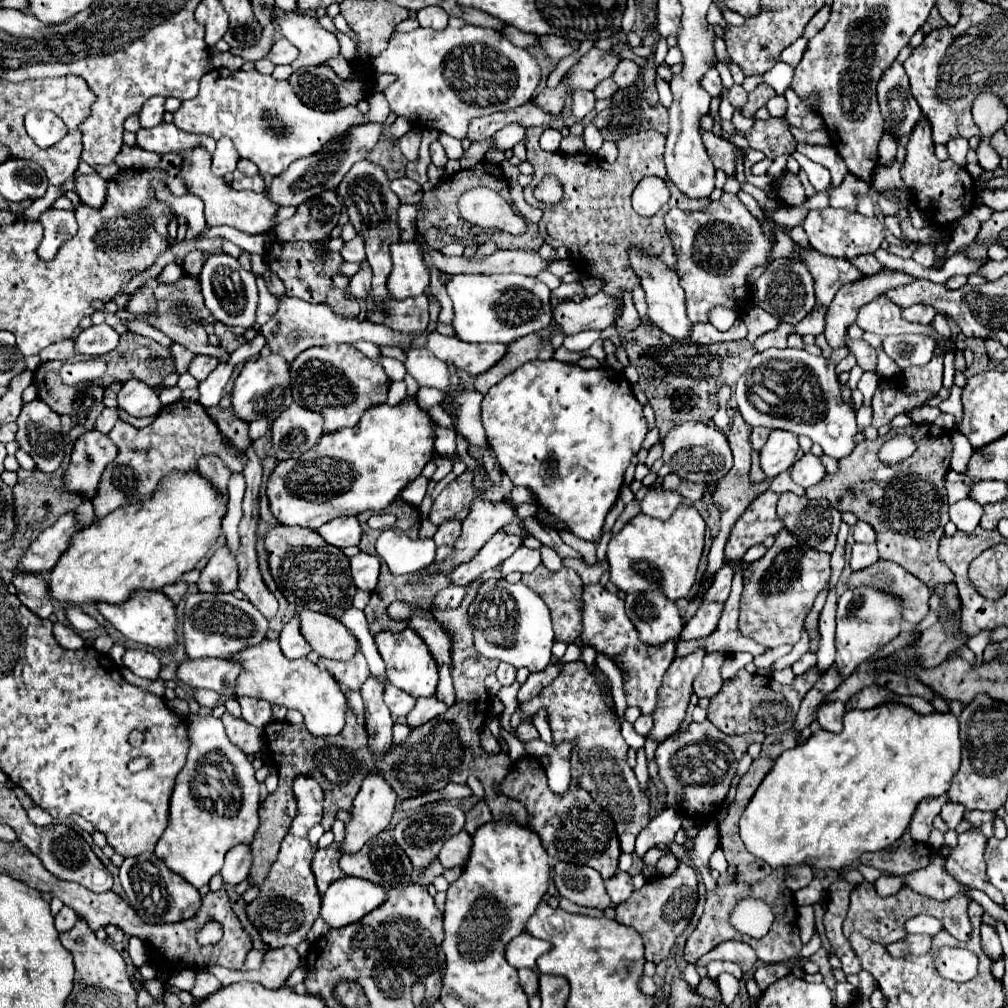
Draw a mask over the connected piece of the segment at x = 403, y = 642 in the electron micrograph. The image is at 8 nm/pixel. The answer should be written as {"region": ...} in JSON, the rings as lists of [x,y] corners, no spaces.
{"region":[[[405,629],[401,633],[379,633],[375,635],[375,643],[379,647],[379,653],[385,661],[387,667],[387,681],[395,687],[399,687],[401,691],[417,697],[433,697],[435,695],[435,687],[437,687],[437,663],[431,657],[429,649],[425,647],[425,643],[417,637],[415,631]]]}

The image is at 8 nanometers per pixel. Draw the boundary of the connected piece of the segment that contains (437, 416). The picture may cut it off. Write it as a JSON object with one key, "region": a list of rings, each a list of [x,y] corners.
{"region":[[[433,405],[431,409],[429,409],[429,415],[437,421],[437,423],[441,423],[443,427],[449,427],[449,429],[453,429],[453,423],[451,423],[451,419],[449,419],[449,415],[441,409],[441,405]]]}

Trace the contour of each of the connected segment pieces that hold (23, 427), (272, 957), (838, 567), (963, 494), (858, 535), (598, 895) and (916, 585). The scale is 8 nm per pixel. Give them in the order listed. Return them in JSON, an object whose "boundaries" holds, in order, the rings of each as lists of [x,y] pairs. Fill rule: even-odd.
{"boundaries":[[[[35,399],[23,405],[17,425],[17,441],[35,459],[37,469],[55,471],[65,453],[59,415],[41,399]]],[[[293,947],[273,949],[265,953],[263,965],[257,971],[229,971],[223,967],[207,967],[203,971],[213,973],[223,985],[235,981],[255,981],[267,989],[279,989],[285,985],[287,977],[299,967],[299,953]]],[[[843,521],[841,527],[839,527],[839,537],[837,537],[837,547],[831,555],[831,567],[833,567],[833,575],[831,575],[831,581],[829,585],[835,585],[839,581],[839,575],[843,571],[843,565],[845,565],[845,541],[847,541],[847,533],[849,533],[849,525]]],[[[946,481],[947,501],[949,506],[967,497],[970,487],[961,481]]],[[[857,521],[855,529],[853,529],[853,537],[857,543],[877,543],[877,535],[875,535],[873,527],[863,521]]],[[[555,863],[555,887],[557,891],[581,905],[581,907],[609,907],[609,895],[605,891],[605,881],[601,875],[585,865],[573,865],[573,863]]],[[[879,559],[879,563],[853,573],[849,579],[849,587],[857,587],[861,583],[883,587],[899,595],[905,601],[903,619],[913,625],[923,621],[929,613],[929,597],[931,597],[929,587],[925,587],[921,579],[917,579],[915,575],[911,575],[909,571],[905,571],[893,561]]]]}

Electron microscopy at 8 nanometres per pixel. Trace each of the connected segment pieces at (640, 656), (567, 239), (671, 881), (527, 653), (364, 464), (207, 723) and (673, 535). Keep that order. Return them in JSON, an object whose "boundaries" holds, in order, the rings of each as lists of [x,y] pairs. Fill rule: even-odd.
{"boundaries":[[[[599,583],[583,587],[583,633],[581,633],[581,641],[591,645],[595,651],[605,653],[607,657],[615,659],[621,667],[625,667],[629,671],[629,679],[623,685],[625,695],[627,695],[627,705],[639,707],[643,715],[653,715],[653,711],[657,709],[657,697],[659,697],[659,687],[663,683],[663,675],[675,659],[673,641],[659,645],[659,647],[651,647],[651,645],[641,643],[633,623],[625,615],[623,601]]],[[[641,131],[637,135],[629,135],[619,141],[619,159],[611,165],[593,153],[565,155],[561,151],[547,153],[539,147],[537,137],[529,137],[527,141],[527,161],[533,165],[533,181],[525,187],[525,201],[543,211],[543,219],[539,221],[539,231],[551,247],[567,247],[571,249],[571,259],[577,269],[583,269],[587,275],[605,281],[603,289],[607,295],[617,295],[623,301],[623,291],[633,291],[641,285],[637,273],[631,269],[629,251],[639,249],[645,255],[653,255],[661,259],[671,271],[675,271],[677,255],[675,247],[669,241],[669,233],[665,229],[665,213],[671,207],[689,207],[689,209],[705,209],[711,199],[689,199],[685,193],[677,191],[673,183],[669,183],[671,199],[653,215],[641,217],[631,207],[631,193],[637,183],[645,175],[657,175],[665,179],[665,163],[663,163],[665,135],[659,131]],[[543,173],[555,173],[563,185],[563,201],[555,207],[547,207],[533,197],[533,187],[541,181]]],[[[679,861],[679,867],[677,871],[673,871],[673,875],[653,875],[647,879],[647,883],[639,889],[639,891],[633,891],[633,895],[615,907],[615,919],[621,921],[623,925],[629,925],[633,927],[641,939],[643,939],[643,945],[645,945],[645,959],[647,961],[653,961],[653,963],[659,963],[661,959],[665,959],[675,943],[675,939],[687,929],[691,917],[693,917],[693,911],[697,907],[697,873],[693,871],[691,865]]],[[[487,579],[481,583],[477,597],[469,605],[469,625],[473,631],[475,649],[483,657],[499,659],[505,663],[519,667],[527,667],[529,671],[543,671],[551,663],[551,645],[555,641],[555,633],[551,627],[551,617],[547,605],[541,601],[537,593],[533,593],[527,585],[519,583],[507,583],[505,579]]],[[[405,399],[395,407],[385,403],[375,405],[365,411],[357,427],[321,435],[317,445],[301,455],[301,459],[279,461],[267,481],[269,507],[281,525],[301,525],[309,529],[317,529],[341,515],[359,515],[367,509],[381,511],[399,495],[407,483],[421,475],[421,469],[433,453],[433,439],[435,435],[431,431],[431,417],[417,407],[415,399]]],[[[189,715],[191,747],[185,767],[179,771],[169,823],[161,835],[155,855],[195,889],[201,889],[221,871],[225,853],[237,843],[251,843],[259,825],[259,783],[255,769],[241,749],[227,737],[221,719],[213,715]]],[[[693,505],[677,507],[677,511],[667,521],[659,521],[639,513],[609,541],[607,547],[607,561],[611,565],[609,579],[617,589],[625,593],[657,591],[671,601],[679,601],[687,597],[691,587],[695,585],[703,545],[705,545],[705,521]]]]}

